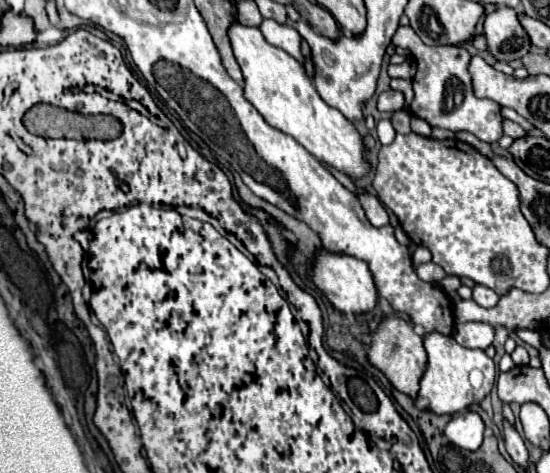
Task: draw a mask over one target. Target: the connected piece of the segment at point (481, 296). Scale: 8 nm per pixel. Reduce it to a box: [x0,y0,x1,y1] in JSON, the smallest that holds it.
[472,286,498,308]

